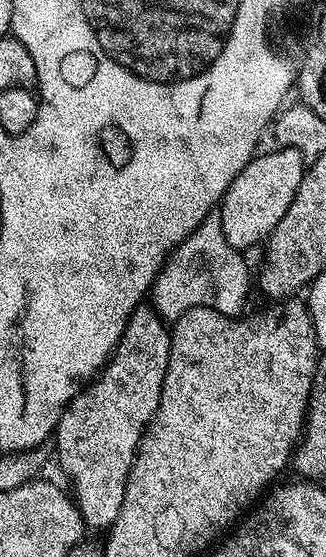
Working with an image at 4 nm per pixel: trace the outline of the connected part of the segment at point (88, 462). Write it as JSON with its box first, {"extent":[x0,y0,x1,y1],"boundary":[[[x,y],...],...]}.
{"extent":[53,306,170,530],"boundary":[[[152,306],[137,308],[127,322],[117,343],[117,349],[110,356],[108,364],[96,377],[82,388],[60,416],[53,435],[59,464],[71,482],[71,494],[81,515],[82,523],[89,529],[107,530],[112,527],[122,508],[123,494],[126,493],[126,478],[137,453],[145,428],[151,422],[159,406],[159,394],[163,390],[163,378],[167,374],[169,361],[170,329],[166,321]]]}

